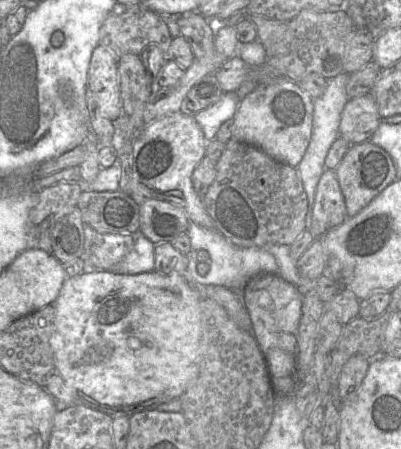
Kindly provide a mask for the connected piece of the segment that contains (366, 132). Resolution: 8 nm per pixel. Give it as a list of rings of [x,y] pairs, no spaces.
[[[371,93],[349,99],[341,113],[339,136],[351,145],[369,141],[382,122]]]

